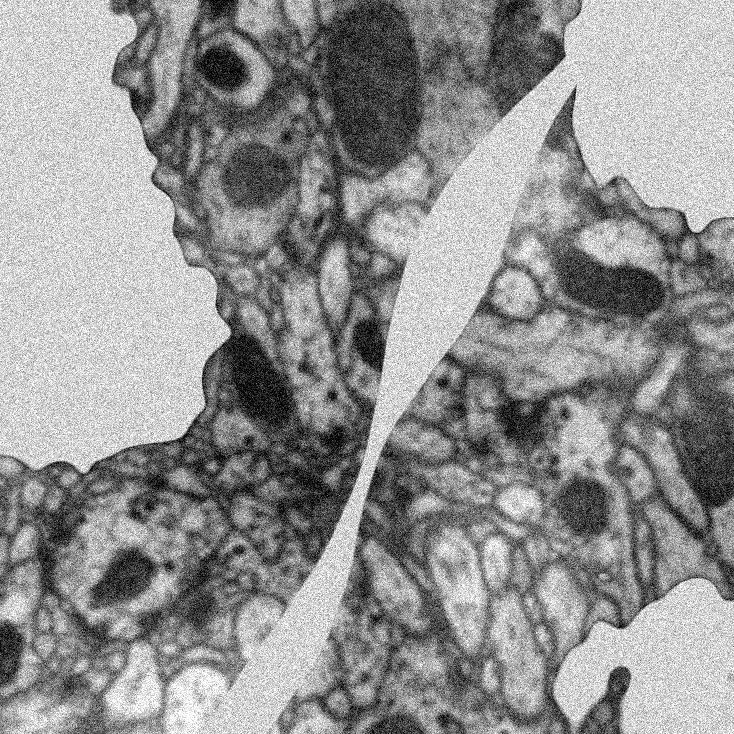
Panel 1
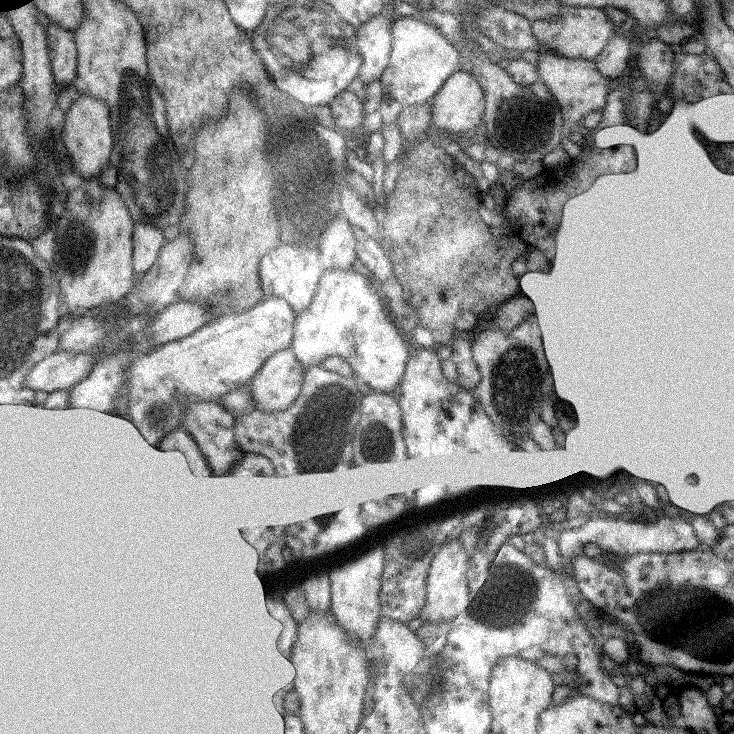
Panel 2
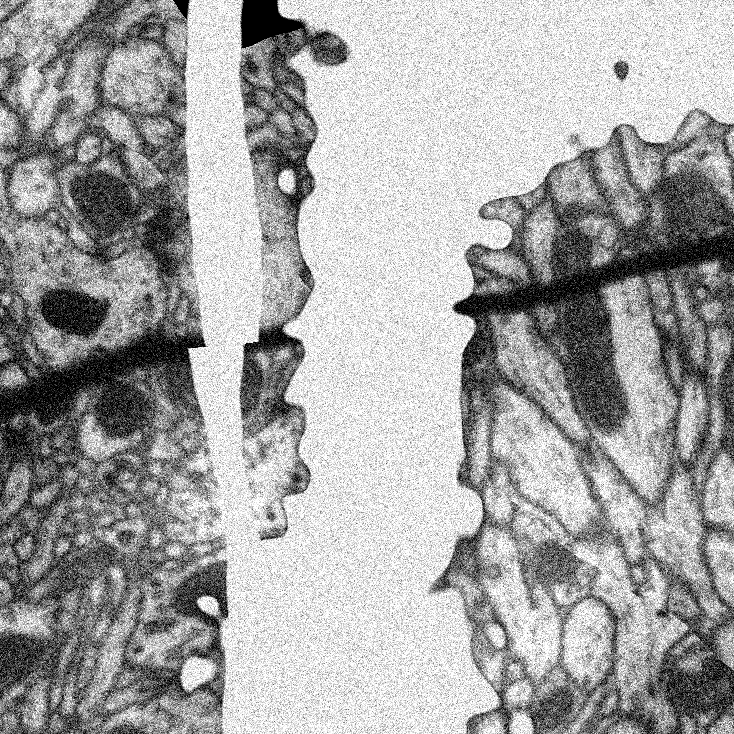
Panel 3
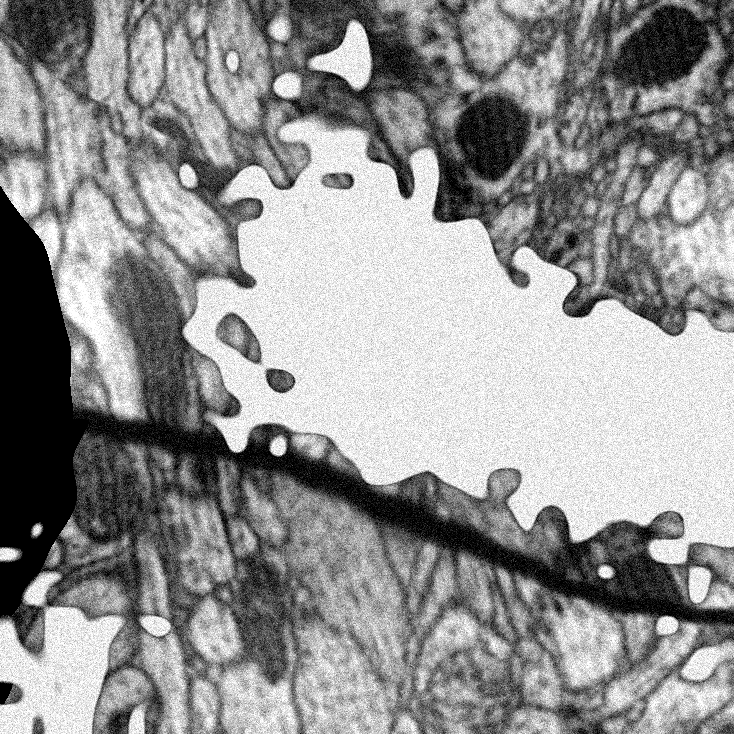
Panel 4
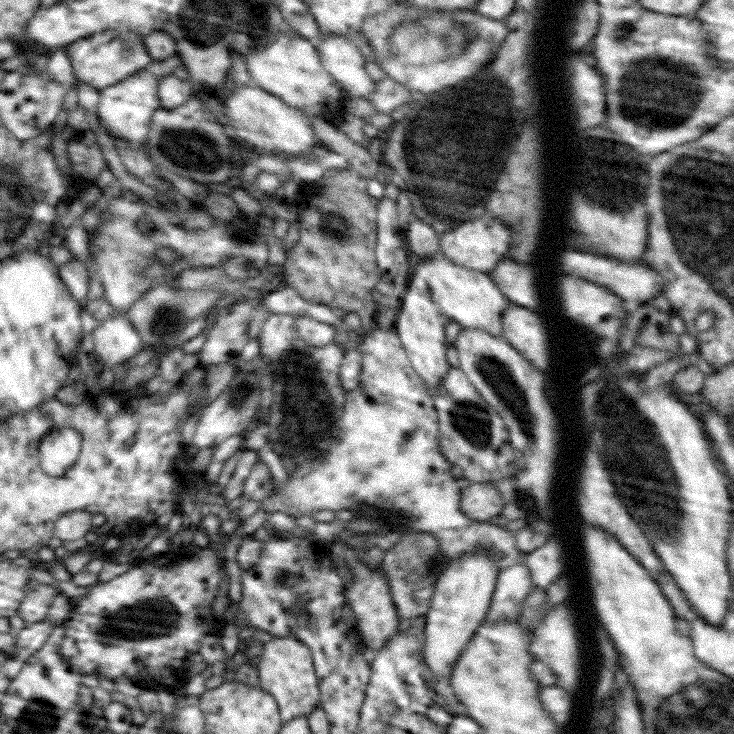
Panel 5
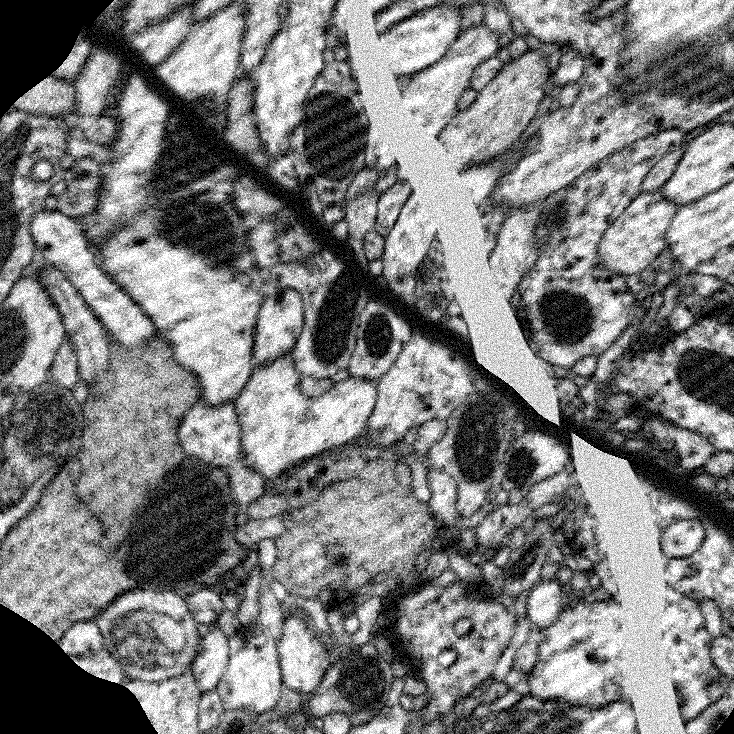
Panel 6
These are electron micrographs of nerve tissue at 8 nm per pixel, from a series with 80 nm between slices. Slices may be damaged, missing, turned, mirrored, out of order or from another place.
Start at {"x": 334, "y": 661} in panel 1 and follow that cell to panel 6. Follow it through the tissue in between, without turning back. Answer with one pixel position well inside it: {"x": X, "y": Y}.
{"x": 632, "y": 243}

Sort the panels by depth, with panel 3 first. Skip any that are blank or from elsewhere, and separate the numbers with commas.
3, 4, 2, 6, 5, 1

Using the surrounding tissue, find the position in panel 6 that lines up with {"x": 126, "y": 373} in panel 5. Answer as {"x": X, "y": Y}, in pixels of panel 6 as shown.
{"x": 555, "y": 565}

